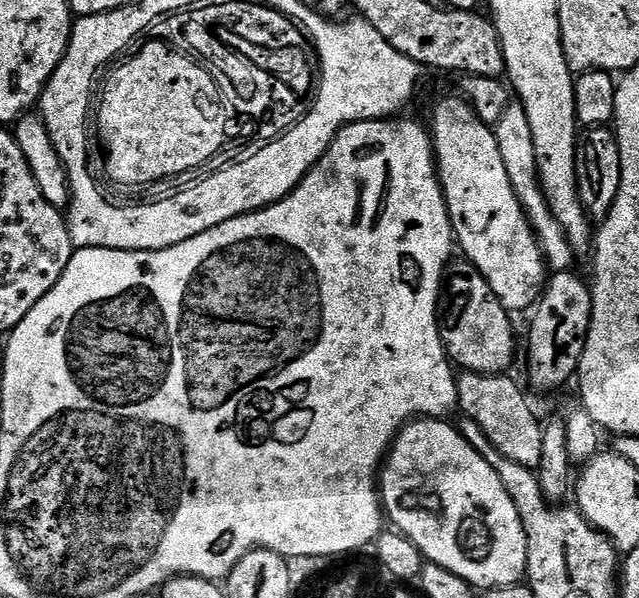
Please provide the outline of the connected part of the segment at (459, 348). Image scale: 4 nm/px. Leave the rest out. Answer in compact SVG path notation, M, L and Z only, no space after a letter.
M459 259L448 264L445 274L445 296L439 310L439 334L448 357L460 370L468 373L502 373L515 361L515 329L511 326L512 314L493 295L493 287L477 271L477 267L466 259Z

